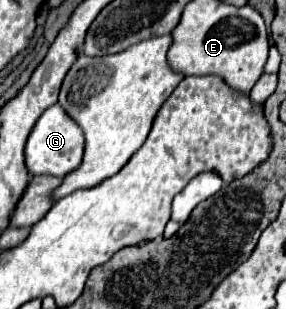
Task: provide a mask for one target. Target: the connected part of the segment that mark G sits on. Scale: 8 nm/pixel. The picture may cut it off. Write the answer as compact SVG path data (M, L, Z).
M55 103L49 107L33 127L27 147L25 147L25 163L29 169L29 175L55 175L55 177L65 177L69 171L75 171L81 165L83 159L83 149L85 149L85 135L81 127L65 113L65 109Z

